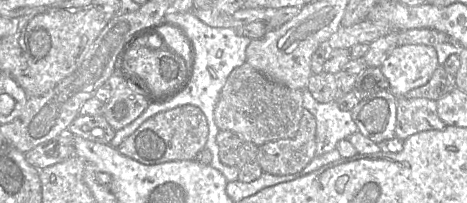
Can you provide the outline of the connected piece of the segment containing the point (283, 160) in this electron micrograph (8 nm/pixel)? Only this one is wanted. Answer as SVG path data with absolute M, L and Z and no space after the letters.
M304 108L296 135L259 146L256 161L263 172L285 176L301 172L316 156L316 118Z

